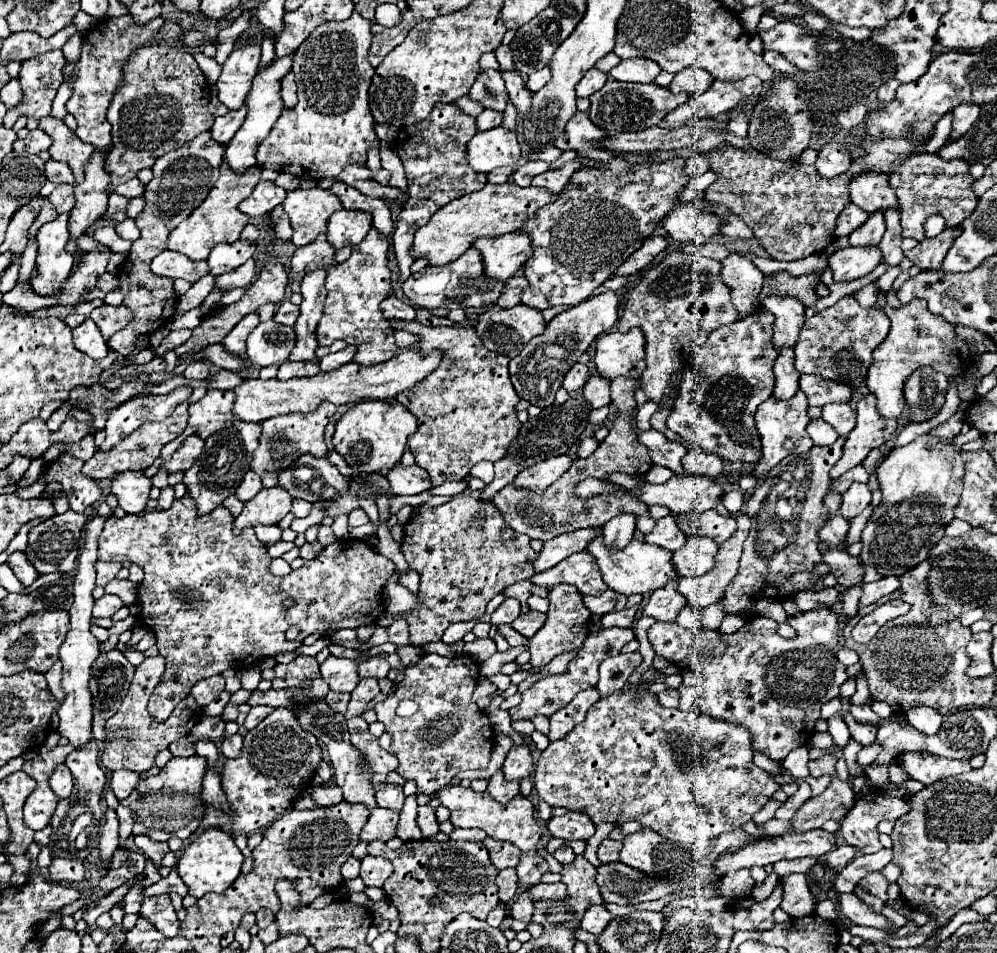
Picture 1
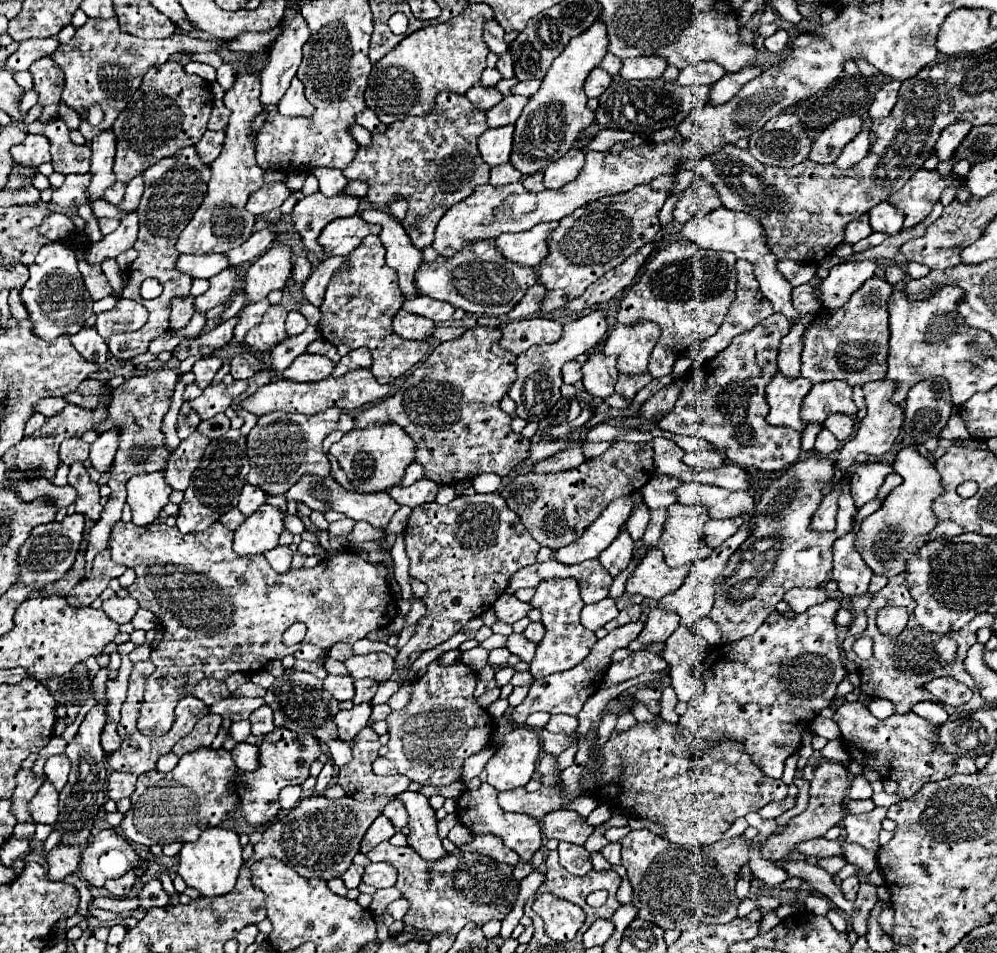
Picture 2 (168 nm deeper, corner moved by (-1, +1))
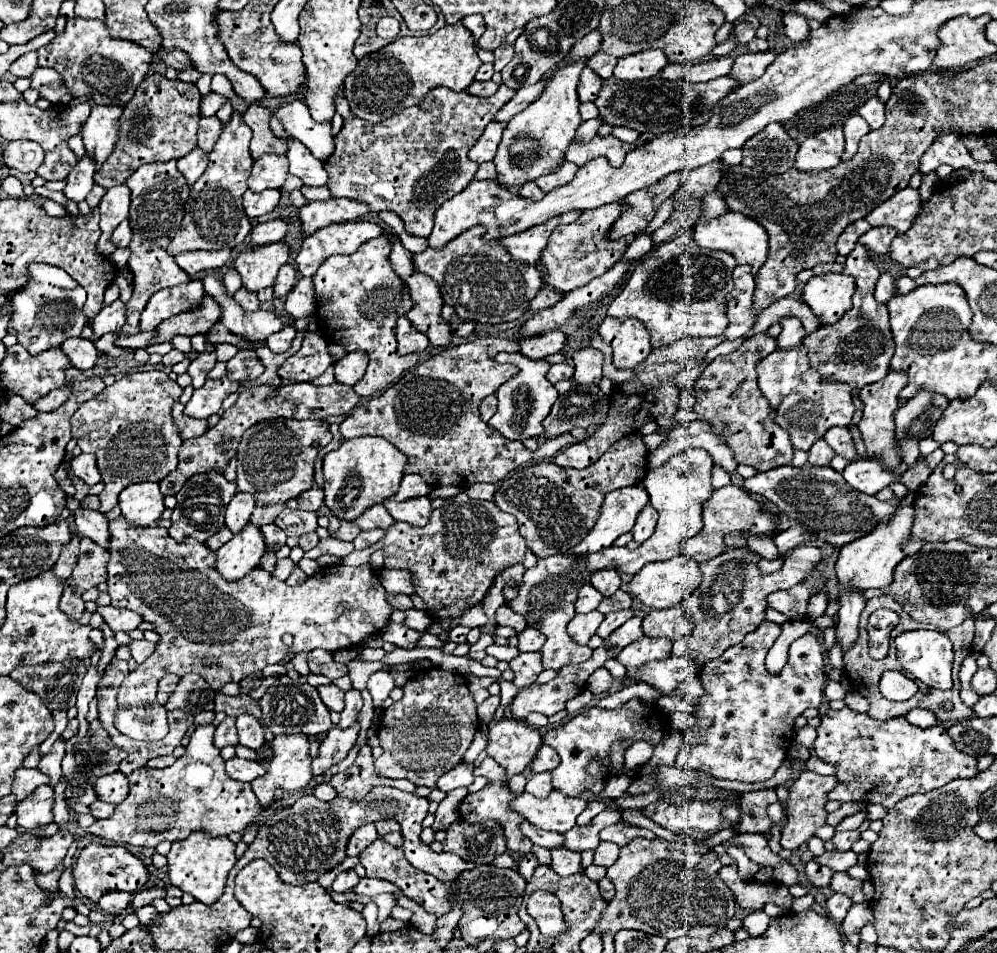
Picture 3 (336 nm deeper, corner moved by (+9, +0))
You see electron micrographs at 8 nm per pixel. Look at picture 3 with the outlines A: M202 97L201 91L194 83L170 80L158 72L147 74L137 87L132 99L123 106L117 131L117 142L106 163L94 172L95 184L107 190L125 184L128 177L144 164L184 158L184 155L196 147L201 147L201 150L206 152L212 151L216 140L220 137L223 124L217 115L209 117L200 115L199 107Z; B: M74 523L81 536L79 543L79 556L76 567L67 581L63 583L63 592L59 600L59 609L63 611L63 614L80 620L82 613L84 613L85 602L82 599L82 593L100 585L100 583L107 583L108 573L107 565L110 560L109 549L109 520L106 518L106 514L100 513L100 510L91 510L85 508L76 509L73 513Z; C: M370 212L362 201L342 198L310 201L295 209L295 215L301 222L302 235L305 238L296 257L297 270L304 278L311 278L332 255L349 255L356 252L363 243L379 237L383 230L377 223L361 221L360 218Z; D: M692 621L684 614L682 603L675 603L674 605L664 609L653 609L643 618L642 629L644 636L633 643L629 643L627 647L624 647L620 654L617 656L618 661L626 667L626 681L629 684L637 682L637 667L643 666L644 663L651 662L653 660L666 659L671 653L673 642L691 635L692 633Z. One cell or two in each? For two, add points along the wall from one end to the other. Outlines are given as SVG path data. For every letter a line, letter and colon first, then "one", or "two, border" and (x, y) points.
A: two, border (201, 116), (197, 122), (197, 146)
B: two, border (81, 536), (88, 536), (106, 549)
C: two, border (359, 220), (333, 222), (318, 228), (305, 238)
D: two, border (644, 634), (653, 637), (667, 637), (673, 641)

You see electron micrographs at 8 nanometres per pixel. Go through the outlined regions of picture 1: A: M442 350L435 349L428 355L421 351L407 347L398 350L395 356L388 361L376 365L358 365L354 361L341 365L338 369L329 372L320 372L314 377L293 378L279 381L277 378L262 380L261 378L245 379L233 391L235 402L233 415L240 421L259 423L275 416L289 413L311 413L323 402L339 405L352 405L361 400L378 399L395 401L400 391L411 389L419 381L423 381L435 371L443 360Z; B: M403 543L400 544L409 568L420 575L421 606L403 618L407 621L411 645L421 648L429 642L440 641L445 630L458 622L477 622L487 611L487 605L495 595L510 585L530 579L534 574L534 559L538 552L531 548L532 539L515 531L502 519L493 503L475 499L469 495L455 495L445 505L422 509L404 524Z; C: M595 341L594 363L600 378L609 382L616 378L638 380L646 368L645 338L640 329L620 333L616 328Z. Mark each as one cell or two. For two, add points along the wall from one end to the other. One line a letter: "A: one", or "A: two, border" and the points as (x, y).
A: one
B: one
C: one

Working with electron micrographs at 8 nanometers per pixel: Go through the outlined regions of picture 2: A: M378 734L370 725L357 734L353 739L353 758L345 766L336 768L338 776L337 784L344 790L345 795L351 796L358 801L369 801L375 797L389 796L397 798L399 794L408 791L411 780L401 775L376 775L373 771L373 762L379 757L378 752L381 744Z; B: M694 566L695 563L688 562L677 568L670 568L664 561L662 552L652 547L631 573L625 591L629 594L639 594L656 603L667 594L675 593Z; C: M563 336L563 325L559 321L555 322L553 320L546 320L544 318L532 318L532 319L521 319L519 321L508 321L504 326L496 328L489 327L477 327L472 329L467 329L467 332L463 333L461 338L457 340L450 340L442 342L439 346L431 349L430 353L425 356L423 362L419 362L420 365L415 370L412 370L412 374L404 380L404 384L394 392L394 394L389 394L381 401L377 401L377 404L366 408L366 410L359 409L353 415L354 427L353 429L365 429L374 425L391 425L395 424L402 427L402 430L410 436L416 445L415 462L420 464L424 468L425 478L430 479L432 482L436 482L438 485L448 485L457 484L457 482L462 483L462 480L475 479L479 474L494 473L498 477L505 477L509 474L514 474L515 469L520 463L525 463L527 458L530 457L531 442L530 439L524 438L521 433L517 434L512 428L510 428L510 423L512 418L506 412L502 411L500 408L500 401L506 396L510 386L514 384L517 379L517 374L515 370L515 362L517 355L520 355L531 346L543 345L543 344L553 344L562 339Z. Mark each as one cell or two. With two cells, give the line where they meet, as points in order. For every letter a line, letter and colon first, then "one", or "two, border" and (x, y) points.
A: one
B: one
C: two, border (500, 329), (500, 344), (516, 355)

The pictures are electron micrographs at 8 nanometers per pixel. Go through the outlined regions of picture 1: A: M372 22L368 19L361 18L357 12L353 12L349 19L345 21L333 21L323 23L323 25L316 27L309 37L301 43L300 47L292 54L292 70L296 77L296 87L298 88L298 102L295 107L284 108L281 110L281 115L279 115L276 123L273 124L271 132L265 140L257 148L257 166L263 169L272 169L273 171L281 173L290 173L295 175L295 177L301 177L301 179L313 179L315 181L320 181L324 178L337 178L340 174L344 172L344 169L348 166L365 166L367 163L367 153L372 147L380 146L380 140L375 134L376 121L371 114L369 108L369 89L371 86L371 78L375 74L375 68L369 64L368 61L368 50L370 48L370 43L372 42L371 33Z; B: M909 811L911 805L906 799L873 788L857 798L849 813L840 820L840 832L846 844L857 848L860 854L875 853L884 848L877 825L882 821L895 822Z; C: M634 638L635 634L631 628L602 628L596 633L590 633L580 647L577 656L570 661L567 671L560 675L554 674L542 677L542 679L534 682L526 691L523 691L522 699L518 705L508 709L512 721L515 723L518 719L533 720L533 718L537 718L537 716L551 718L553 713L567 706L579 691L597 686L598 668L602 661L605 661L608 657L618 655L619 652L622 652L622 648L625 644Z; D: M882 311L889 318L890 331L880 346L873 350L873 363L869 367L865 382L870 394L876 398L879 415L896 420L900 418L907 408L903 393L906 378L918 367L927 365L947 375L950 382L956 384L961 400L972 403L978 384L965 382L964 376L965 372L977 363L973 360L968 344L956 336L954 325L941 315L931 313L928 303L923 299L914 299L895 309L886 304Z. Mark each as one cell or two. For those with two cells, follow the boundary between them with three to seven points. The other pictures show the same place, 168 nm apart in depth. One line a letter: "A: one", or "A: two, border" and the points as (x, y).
A: one
B: one
C: one
D: one

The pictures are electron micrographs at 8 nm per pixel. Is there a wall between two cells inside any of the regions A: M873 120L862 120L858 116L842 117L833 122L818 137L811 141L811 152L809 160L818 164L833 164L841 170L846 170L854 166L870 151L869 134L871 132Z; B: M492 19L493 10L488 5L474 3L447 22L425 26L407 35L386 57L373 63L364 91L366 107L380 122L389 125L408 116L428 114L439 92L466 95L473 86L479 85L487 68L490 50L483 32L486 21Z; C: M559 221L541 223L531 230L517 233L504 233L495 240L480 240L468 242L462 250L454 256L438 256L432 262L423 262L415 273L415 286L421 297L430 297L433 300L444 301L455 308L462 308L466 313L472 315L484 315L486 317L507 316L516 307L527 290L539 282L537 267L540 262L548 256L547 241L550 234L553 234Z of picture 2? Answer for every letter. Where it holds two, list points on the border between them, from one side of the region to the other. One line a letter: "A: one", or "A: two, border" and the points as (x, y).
A: two, border (863, 120), (859, 131), (841, 150), (834, 162)
B: one
C: two, border (494, 240), (494, 245), (509, 261), (530, 265), (535, 268)

